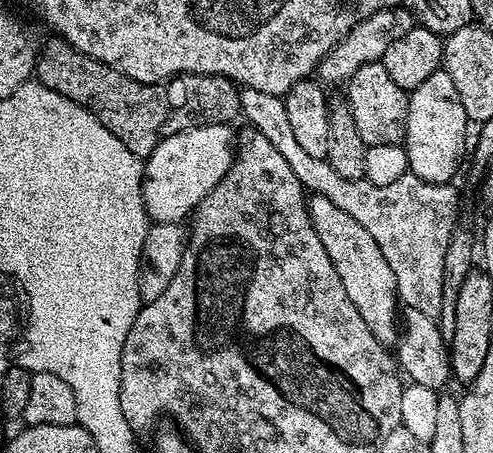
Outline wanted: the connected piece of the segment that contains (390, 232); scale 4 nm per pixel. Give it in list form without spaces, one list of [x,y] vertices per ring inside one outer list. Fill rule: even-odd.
[[[240,89],[240,112],[243,120],[252,124],[257,133],[270,139],[274,151],[290,163],[290,171],[298,175],[309,194],[330,199],[330,203],[342,207],[378,243],[390,271],[394,271],[396,296],[407,308],[422,311],[422,315],[439,318],[442,311],[442,271],[446,271],[446,247],[457,232],[456,220],[460,217],[460,197],[455,184],[435,185],[418,179],[412,173],[378,187],[365,181],[342,179],[326,159],[314,159],[294,139],[290,122],[286,119],[283,97],[266,95],[266,91]]]

